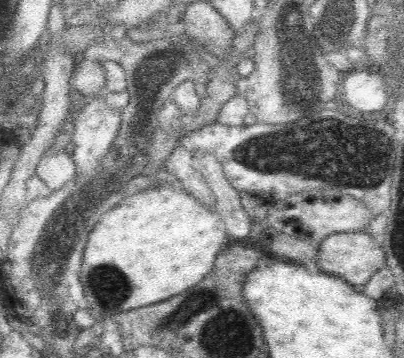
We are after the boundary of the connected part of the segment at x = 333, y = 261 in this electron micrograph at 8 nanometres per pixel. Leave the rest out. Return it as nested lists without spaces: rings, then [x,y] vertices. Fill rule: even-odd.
[[[358,231],[358,233],[334,233],[328,235],[320,247],[318,247],[318,265],[322,267],[322,273],[332,273],[342,277],[346,283],[350,283],[352,287],[358,285],[358,289],[362,289],[370,277],[378,271],[382,271],[388,261],[386,261],[386,253],[380,245],[378,239],[374,239],[370,235],[370,231]]]

